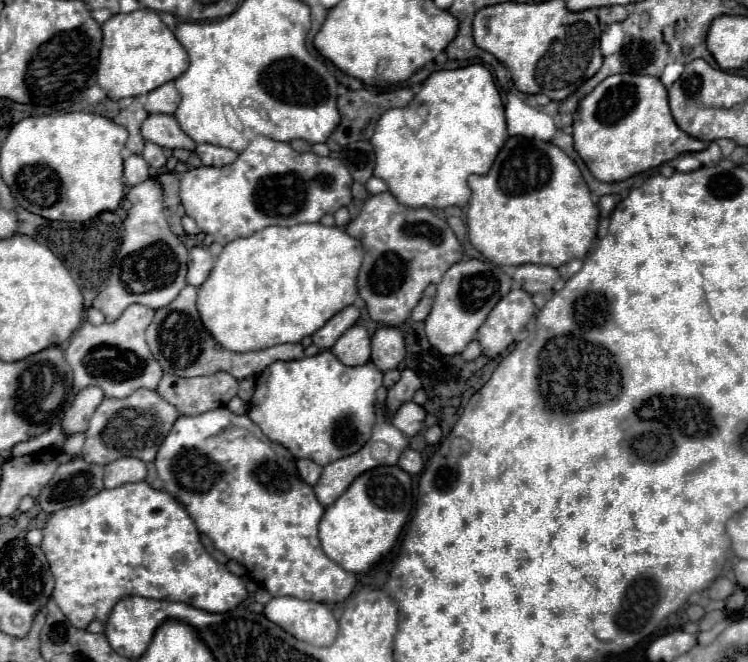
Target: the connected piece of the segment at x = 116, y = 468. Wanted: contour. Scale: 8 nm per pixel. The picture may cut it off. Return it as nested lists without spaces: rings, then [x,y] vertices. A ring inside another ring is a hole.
[[[121,457],[105,467],[105,487],[113,489],[125,483],[143,481],[147,475],[147,467],[137,457]]]

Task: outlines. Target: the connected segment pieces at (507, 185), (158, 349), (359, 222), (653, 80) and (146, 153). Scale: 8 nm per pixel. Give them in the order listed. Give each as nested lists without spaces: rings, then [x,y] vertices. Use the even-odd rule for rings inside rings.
[[[509,137],[499,151],[487,175],[471,175],[473,191],[467,209],[467,229],[473,247],[495,265],[551,265],[559,267],[571,259],[583,259],[597,235],[599,209],[591,199],[591,191],[581,177],[577,163],[557,145],[541,139]]]
[[[187,285],[173,303],[155,313],[153,323],[145,331],[147,345],[165,373],[175,373],[179,377],[197,377],[197,375],[213,375],[217,371],[227,371],[237,379],[255,379],[273,361],[291,361],[303,357],[301,343],[275,345],[253,353],[233,353],[229,349],[223,349],[217,341],[213,341],[209,331],[203,327],[195,301],[197,301],[197,287]]]
[[[389,191],[369,195],[361,213],[345,229],[363,243],[365,259],[357,287],[371,319],[381,325],[403,323],[421,299],[425,287],[439,283],[445,271],[463,257],[463,247],[445,219],[425,207],[405,207]]]
[[[635,73],[607,77],[579,103],[573,121],[573,139],[589,171],[605,183],[629,179],[683,153],[697,153],[707,147],[705,141],[689,137],[677,127],[669,111],[665,85],[657,77]]]
[[[151,141],[145,143],[145,149],[143,149],[141,155],[143,155],[145,161],[147,161],[151,167],[155,167],[155,169],[161,169],[161,167],[165,165],[165,161],[167,161],[167,153],[165,153],[159,145],[153,145]]]

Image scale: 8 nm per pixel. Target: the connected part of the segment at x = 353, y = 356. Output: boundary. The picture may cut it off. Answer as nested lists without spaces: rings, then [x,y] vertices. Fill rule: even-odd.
[[[363,325],[349,327],[331,347],[331,353],[343,365],[365,365],[371,359],[371,339],[367,329]]]

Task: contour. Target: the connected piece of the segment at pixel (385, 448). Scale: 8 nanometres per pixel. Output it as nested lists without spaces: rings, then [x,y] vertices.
[[[379,415],[379,417],[377,417],[377,423],[375,423],[375,427],[373,427],[371,439],[369,439],[357,453],[353,453],[353,455],[349,455],[349,457],[343,457],[343,459],[337,459],[337,461],[333,461],[333,463],[329,463],[329,465],[323,467],[321,479],[319,479],[317,485],[313,487],[313,489],[315,489],[315,495],[317,495],[317,499],[319,499],[319,503],[325,505],[325,507],[331,505],[331,503],[335,503],[335,499],[341,497],[341,493],[345,493],[345,489],[347,489],[361,473],[365,473],[365,471],[369,471],[369,469],[375,469],[375,467],[379,467],[379,465],[397,465],[399,455],[401,455],[407,447],[409,447],[409,439],[407,439],[397,427],[393,427],[389,421],[385,421],[383,415]]]

